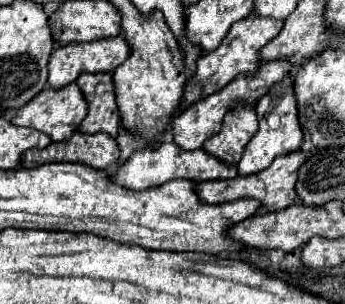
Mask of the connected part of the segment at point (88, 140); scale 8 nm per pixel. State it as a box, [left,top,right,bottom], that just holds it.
[21,132,119,170]

